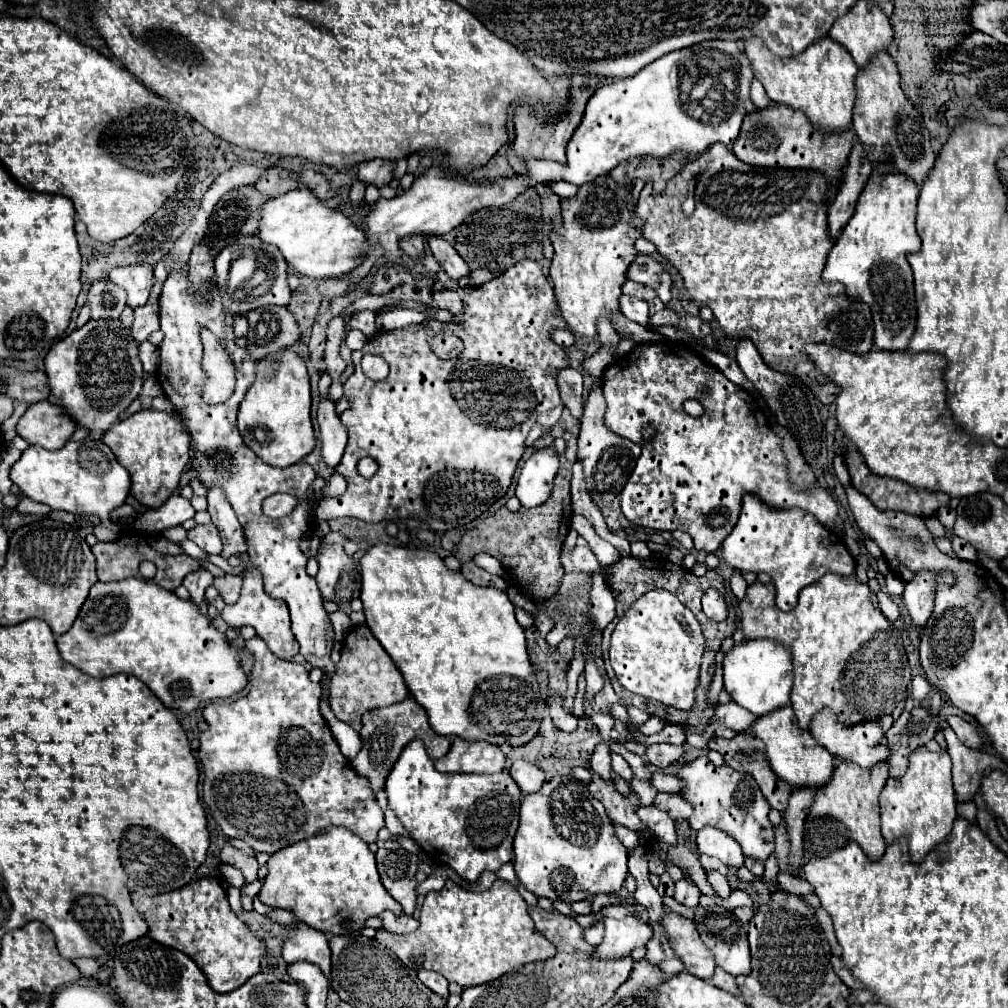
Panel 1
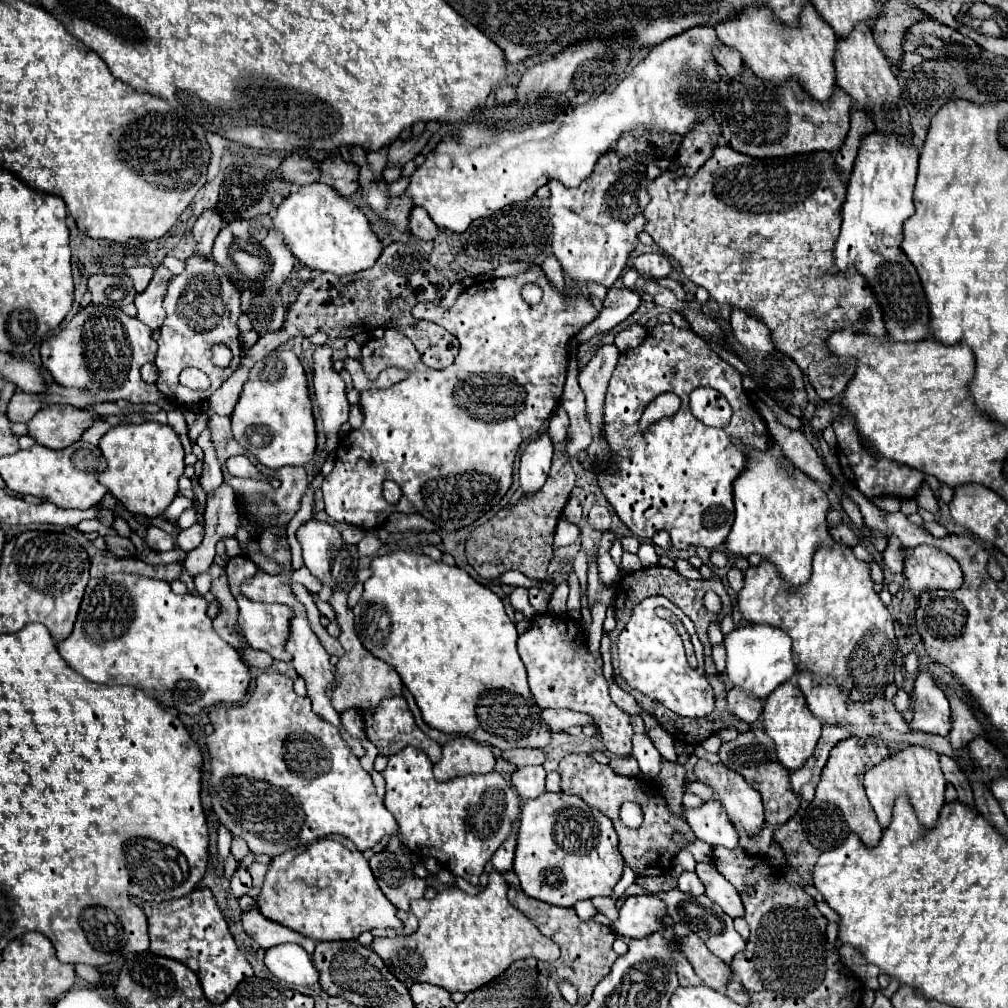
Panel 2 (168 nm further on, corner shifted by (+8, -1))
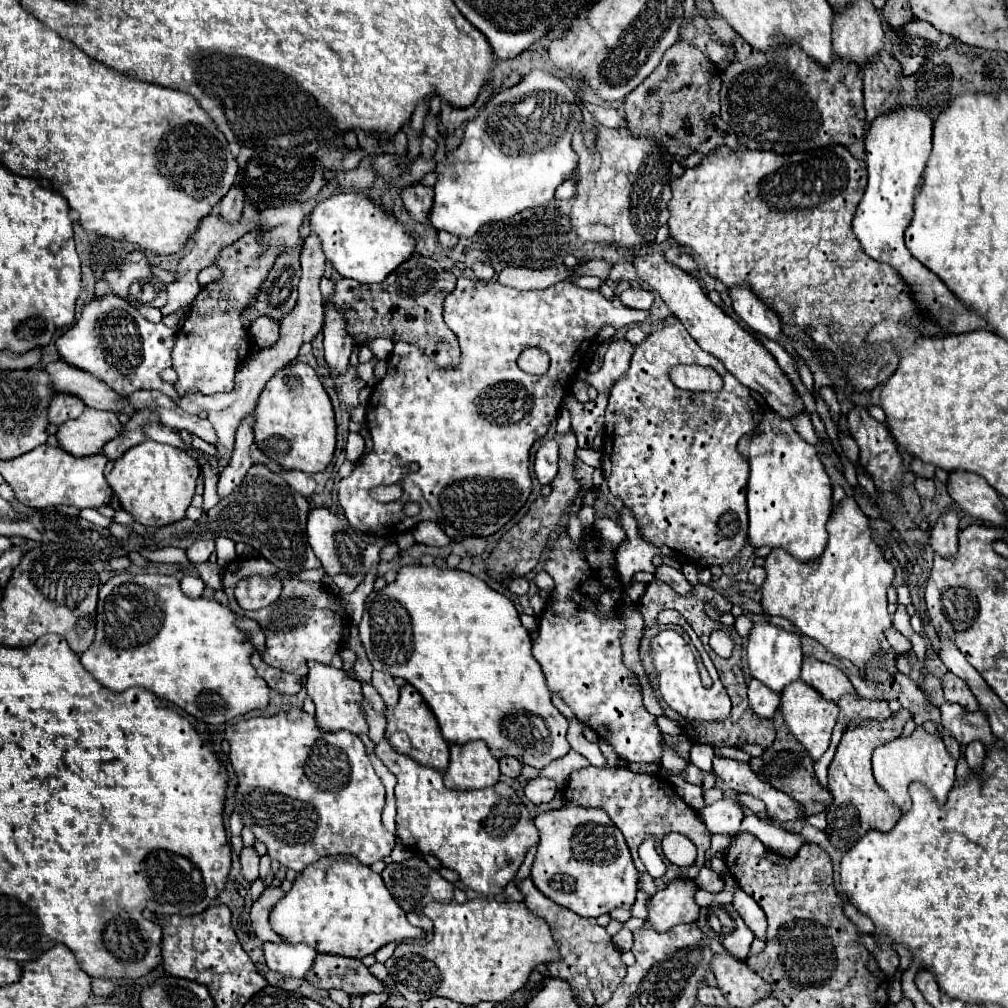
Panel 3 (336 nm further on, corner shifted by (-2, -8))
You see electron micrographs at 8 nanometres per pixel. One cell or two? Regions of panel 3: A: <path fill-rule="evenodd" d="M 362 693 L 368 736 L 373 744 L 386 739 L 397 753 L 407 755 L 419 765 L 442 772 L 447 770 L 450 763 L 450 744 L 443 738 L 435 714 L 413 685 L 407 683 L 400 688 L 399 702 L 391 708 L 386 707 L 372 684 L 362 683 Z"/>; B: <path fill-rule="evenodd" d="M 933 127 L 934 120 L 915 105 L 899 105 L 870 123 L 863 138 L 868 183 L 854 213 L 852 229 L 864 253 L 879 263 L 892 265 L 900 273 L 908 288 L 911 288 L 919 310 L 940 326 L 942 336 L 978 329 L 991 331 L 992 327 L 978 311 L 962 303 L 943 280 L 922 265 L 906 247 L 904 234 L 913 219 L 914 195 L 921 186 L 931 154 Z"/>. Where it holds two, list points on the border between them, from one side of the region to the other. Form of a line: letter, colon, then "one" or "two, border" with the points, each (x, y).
A: two, border (387, 707), (385, 709), (387, 729), (384, 733), (384, 738)
B: one

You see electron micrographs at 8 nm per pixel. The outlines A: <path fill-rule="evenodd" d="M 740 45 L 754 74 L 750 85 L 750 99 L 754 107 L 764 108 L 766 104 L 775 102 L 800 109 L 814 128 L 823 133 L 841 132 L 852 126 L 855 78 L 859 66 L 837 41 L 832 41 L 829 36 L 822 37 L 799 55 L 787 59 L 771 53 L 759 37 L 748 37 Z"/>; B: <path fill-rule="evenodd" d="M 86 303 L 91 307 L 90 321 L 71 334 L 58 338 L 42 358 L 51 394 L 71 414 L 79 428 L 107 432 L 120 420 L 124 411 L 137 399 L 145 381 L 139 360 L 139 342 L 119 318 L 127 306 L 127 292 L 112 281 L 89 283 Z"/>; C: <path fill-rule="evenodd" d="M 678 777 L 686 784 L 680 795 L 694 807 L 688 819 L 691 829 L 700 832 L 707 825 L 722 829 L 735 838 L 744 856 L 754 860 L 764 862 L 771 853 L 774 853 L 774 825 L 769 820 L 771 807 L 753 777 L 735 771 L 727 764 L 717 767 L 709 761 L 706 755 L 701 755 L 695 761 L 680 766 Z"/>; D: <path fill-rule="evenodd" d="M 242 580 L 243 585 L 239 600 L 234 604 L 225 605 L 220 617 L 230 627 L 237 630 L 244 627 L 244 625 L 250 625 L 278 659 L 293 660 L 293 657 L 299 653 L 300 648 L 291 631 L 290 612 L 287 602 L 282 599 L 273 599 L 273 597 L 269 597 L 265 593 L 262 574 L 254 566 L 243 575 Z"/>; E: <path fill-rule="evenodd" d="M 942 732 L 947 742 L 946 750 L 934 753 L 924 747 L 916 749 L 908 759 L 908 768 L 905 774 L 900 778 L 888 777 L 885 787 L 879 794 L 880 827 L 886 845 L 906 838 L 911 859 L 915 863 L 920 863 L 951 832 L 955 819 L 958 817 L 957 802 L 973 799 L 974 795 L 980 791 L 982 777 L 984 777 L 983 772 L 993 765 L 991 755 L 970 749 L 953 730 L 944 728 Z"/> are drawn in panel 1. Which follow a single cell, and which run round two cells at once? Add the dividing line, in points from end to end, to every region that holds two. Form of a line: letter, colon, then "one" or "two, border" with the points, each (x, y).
A: two, border (754, 78), (761, 83), (765, 94), (772, 101)
B: two, border (91, 319), (105, 318), (118, 319)
C: one
D: one
E: two, border (945, 750), (951, 759), (951, 782), (955, 797), (958, 800)

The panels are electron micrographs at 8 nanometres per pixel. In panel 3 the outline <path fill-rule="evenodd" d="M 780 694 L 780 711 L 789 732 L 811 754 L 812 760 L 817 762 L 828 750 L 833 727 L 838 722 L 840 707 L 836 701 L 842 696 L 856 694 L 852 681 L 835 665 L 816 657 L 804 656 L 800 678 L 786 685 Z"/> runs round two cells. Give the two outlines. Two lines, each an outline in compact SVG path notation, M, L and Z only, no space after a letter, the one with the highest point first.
M804 656L800 678L830 701L856 694L852 681L841 669L816 657Z
M801 678L793 681L790 685L786 685L780 694L780 711L782 711L789 732L811 754L812 760L817 762L830 746L831 733L833 733L833 727L838 722L839 705L835 701L825 699L815 688L807 685Z

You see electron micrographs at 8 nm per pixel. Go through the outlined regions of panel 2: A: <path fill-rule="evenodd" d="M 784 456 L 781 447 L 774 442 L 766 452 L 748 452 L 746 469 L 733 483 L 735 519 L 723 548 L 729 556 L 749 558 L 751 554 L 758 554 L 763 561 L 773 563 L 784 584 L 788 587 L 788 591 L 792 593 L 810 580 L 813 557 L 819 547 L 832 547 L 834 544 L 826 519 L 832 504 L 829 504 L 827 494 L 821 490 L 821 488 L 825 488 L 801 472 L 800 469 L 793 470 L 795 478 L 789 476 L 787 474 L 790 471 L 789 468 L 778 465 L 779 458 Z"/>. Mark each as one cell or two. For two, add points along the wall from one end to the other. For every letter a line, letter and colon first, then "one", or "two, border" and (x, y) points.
A: one

